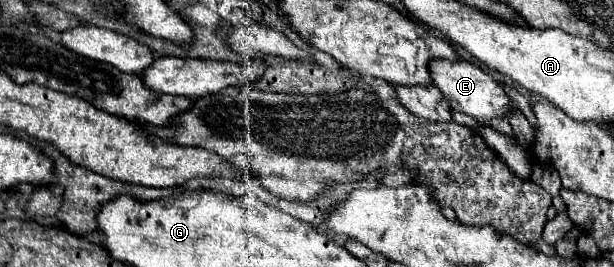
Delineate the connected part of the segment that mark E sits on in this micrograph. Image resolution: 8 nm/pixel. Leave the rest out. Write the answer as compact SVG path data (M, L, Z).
M434 59L430 61L430 77L432 85L440 89L454 111L476 117L478 121L492 121L496 117L504 117L506 111L514 109L510 99L504 95L504 89L498 81L494 81L488 73L484 73L478 65L470 61L450 61L450 59Z

